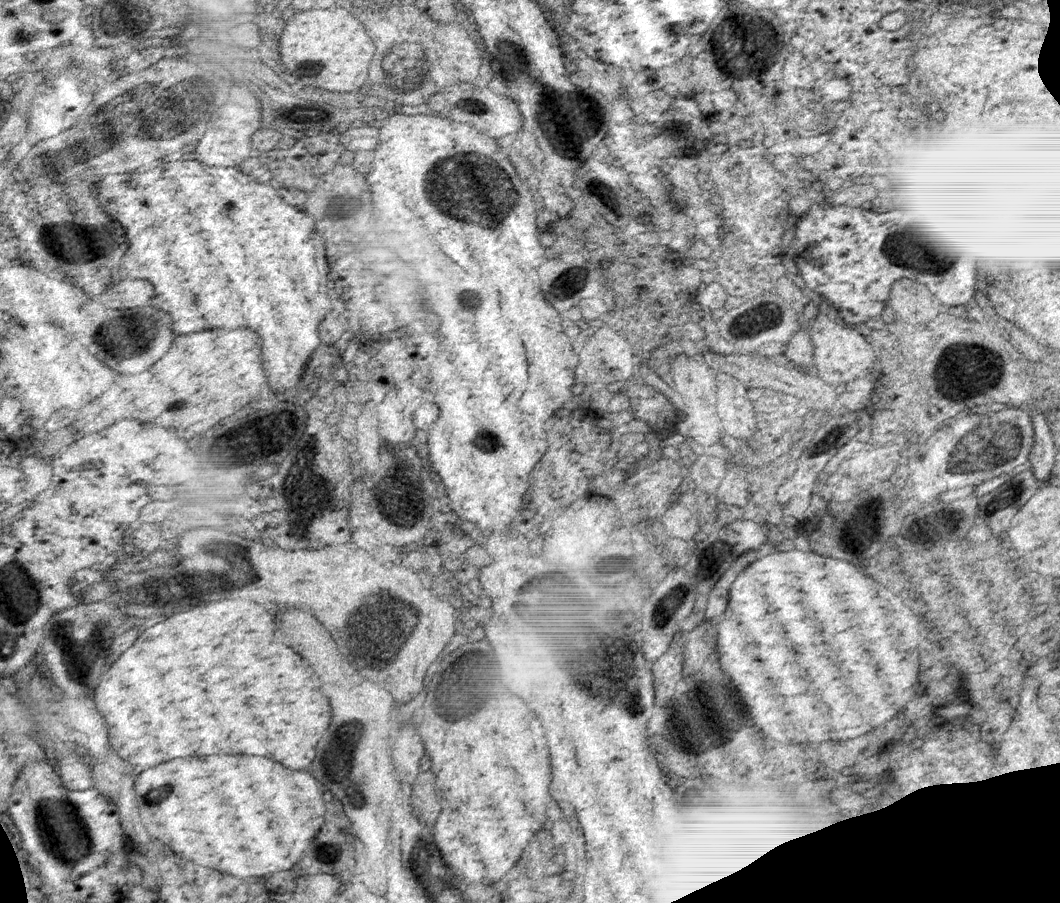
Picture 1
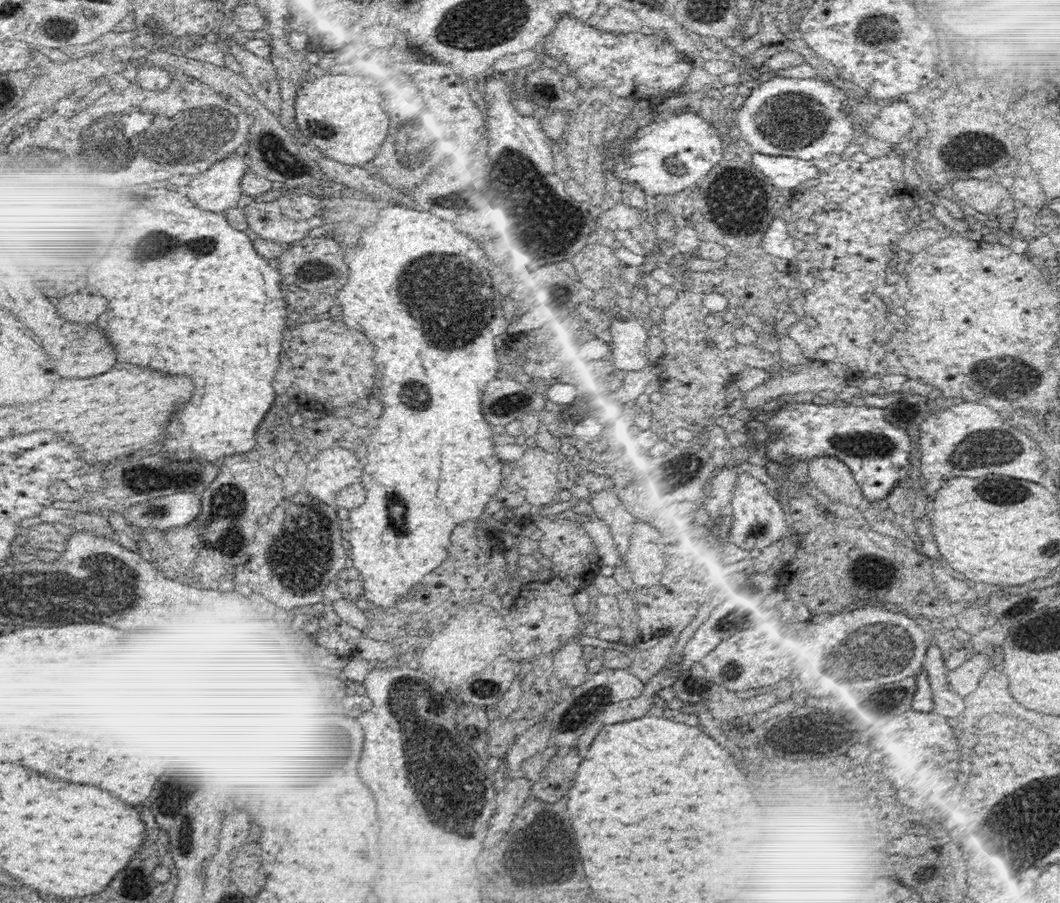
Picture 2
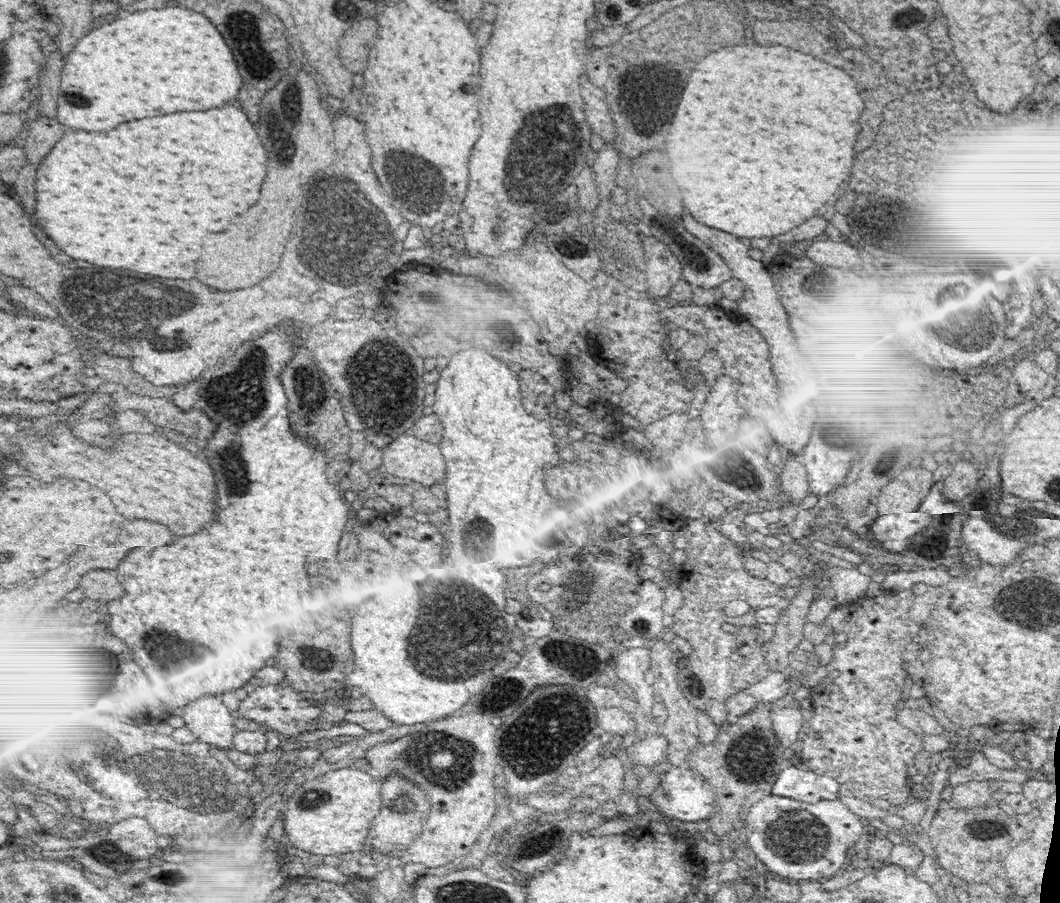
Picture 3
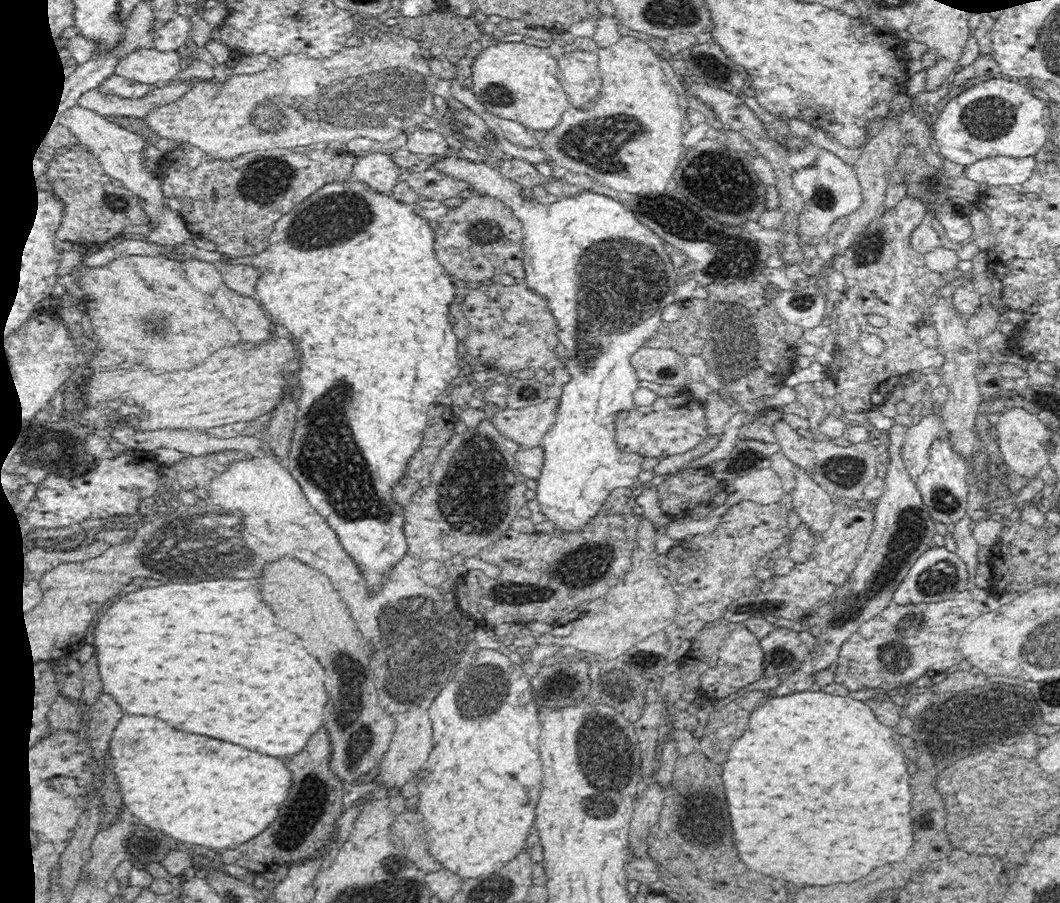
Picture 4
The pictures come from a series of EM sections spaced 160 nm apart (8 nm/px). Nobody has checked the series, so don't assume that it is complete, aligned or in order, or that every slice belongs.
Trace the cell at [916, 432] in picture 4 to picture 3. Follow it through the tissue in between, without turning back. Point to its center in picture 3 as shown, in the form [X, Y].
[794, 478]

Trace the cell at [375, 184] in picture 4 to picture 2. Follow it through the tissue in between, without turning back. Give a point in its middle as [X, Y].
[219, 188]

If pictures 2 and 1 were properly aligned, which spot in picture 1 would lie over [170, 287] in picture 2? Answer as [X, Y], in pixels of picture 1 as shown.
[204, 254]

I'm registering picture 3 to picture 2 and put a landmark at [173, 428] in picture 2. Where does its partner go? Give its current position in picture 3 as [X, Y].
[240, 476]

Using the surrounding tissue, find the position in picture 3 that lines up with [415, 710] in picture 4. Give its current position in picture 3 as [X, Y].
[351, 174]

